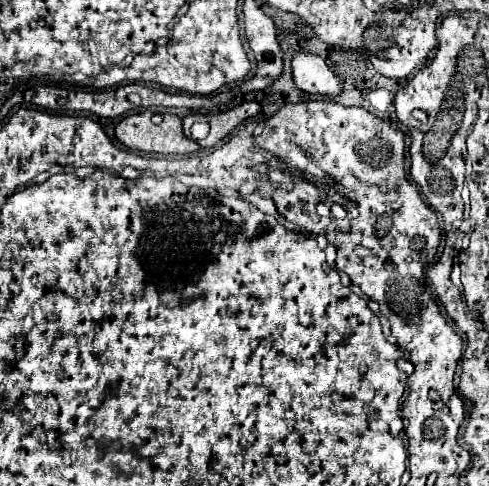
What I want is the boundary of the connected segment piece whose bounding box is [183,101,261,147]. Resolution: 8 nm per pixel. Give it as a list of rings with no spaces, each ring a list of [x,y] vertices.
[[[243,101],[239,105],[235,105],[233,109],[229,111],[223,111],[223,113],[217,113],[217,115],[189,115],[183,119],[183,129],[185,133],[189,135],[189,129],[191,125],[201,119],[201,121],[207,121],[211,131],[205,139],[197,141],[201,147],[213,147],[217,145],[225,135],[229,135],[237,125],[241,125],[245,119],[257,115],[261,111],[261,105],[255,103],[255,101]]]

